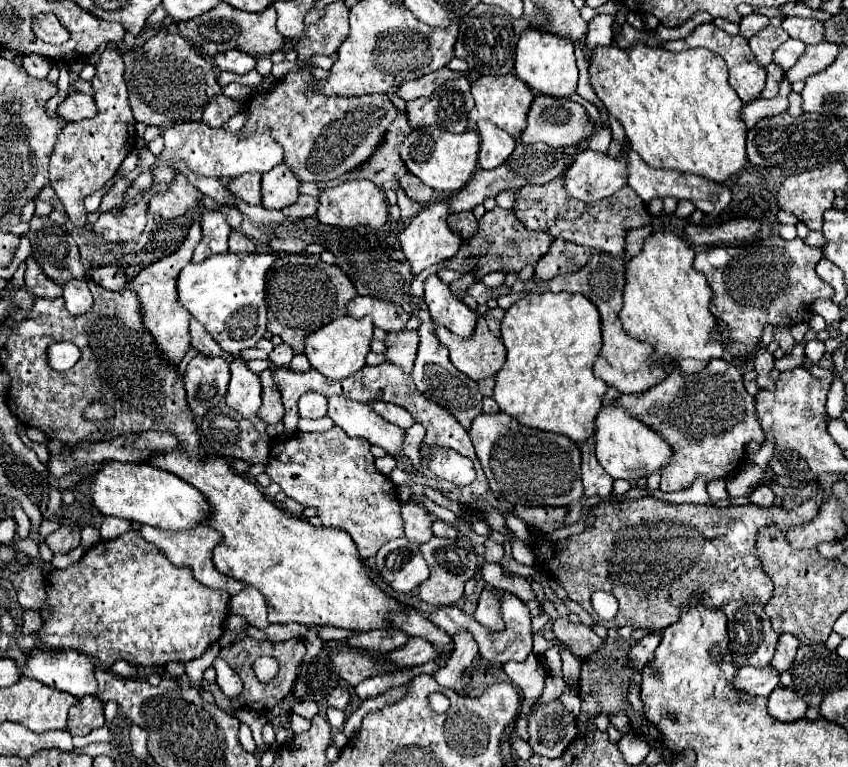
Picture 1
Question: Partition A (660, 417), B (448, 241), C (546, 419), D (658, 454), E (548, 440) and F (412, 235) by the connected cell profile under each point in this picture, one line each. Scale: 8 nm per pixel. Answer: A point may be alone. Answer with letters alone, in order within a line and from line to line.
A
B F
C
D
E

